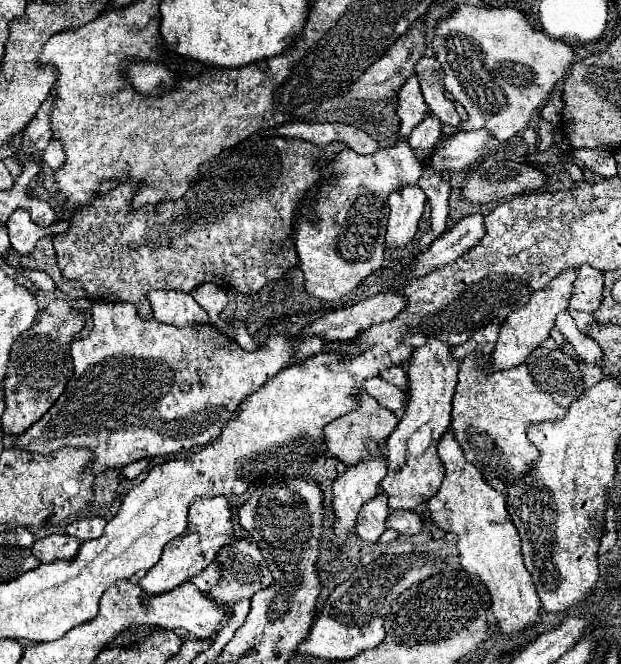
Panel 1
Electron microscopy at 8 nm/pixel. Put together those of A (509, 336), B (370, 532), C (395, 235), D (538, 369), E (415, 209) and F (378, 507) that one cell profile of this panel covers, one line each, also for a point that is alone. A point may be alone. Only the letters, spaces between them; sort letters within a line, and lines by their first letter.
A
B F
C E
D

